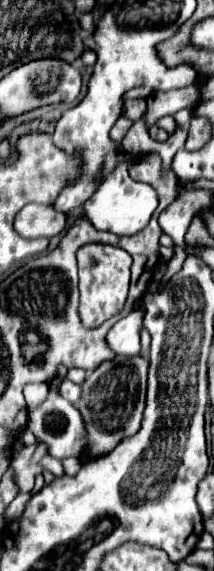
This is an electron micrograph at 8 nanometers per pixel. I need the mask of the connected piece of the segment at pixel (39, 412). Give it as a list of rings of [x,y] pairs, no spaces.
[[[49,383],[47,399],[41,405],[37,405],[35,409],[29,409],[29,423],[27,423],[27,427],[35,433],[35,437],[41,437],[41,441],[47,445],[49,455],[55,457],[55,459],[79,457],[79,453],[85,447],[83,421],[79,417],[79,411],[57,393],[55,383]]]

